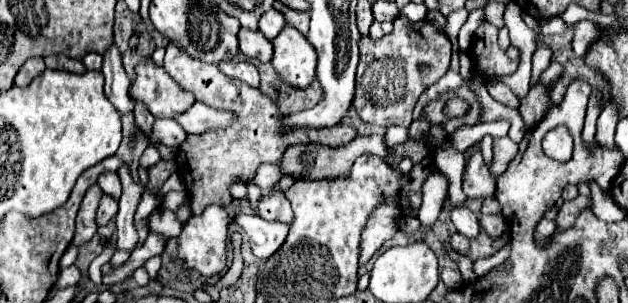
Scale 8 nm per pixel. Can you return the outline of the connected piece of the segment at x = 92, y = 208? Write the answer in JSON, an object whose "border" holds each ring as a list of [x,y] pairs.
{"border":[[[93,185],[87,189],[85,193],[85,199],[81,203],[81,209],[77,213],[77,233],[73,237],[73,243],[75,247],[87,243],[95,233],[97,233],[97,223],[95,223],[95,213],[97,213],[97,207],[99,207],[99,199],[101,199],[103,191]]]}

